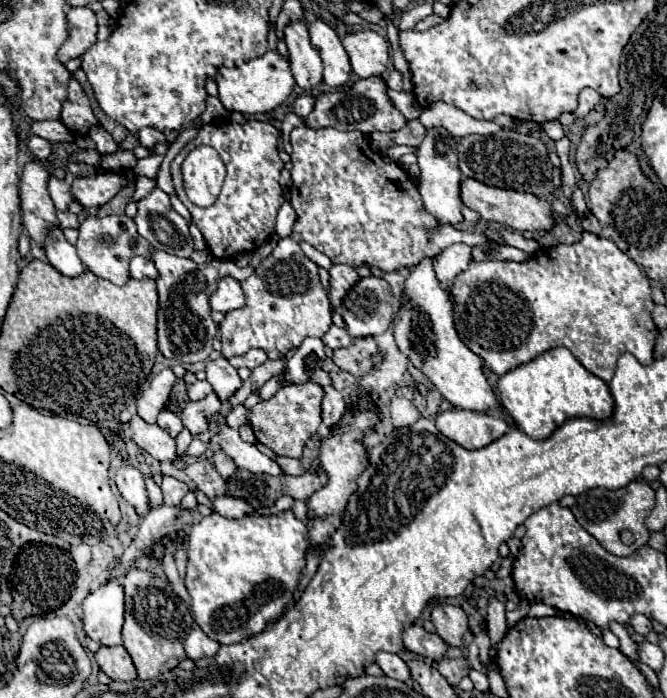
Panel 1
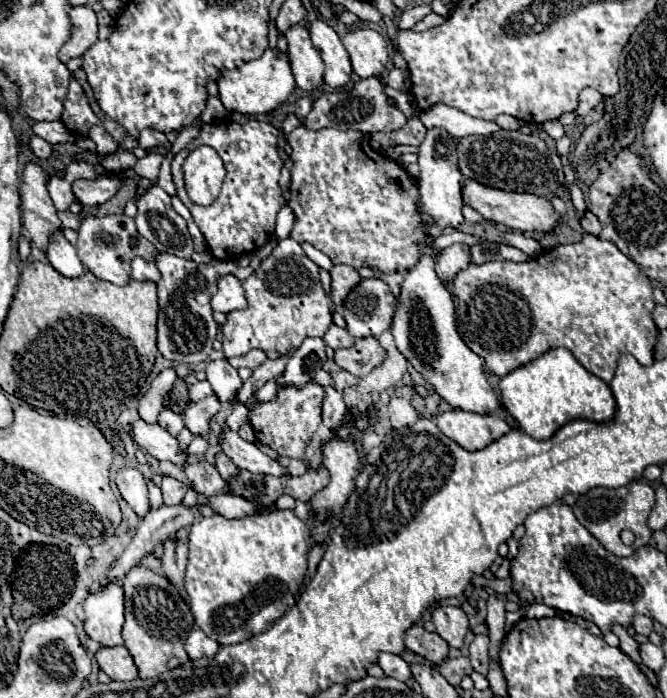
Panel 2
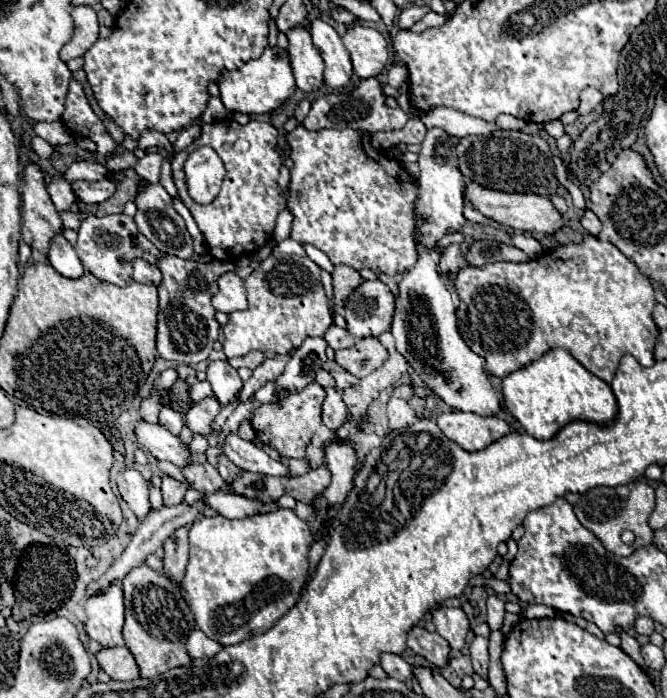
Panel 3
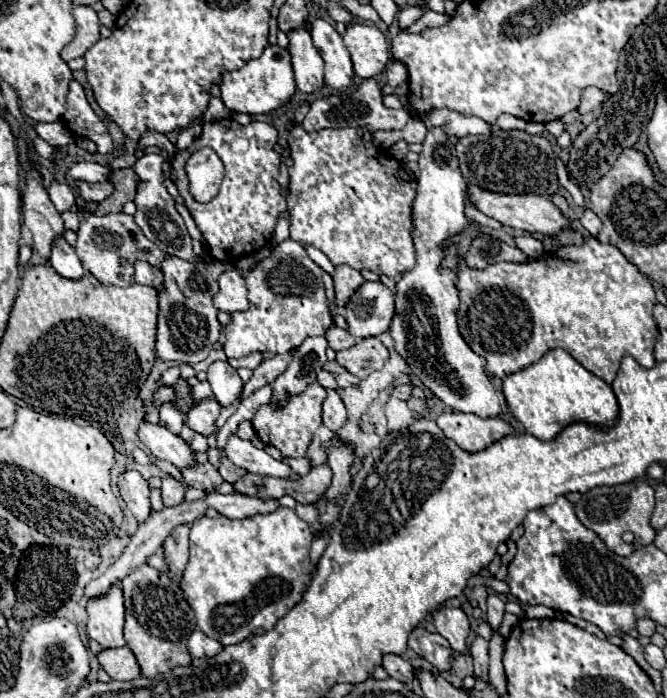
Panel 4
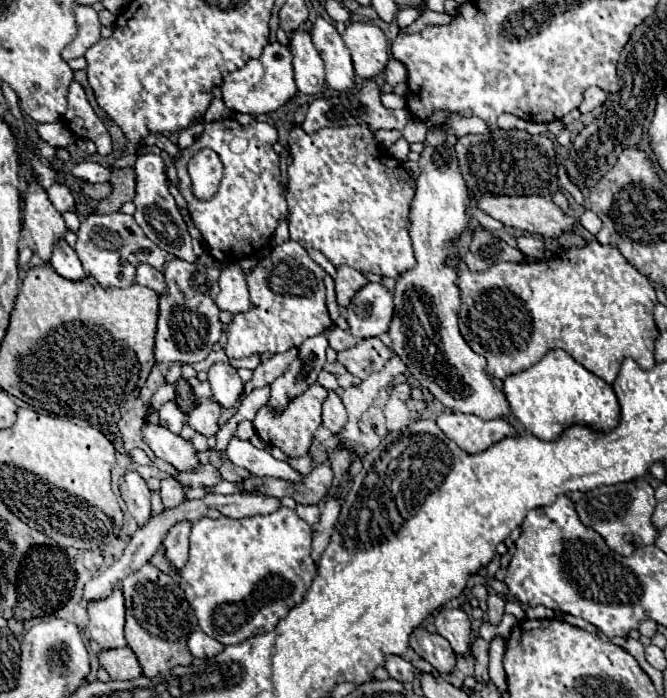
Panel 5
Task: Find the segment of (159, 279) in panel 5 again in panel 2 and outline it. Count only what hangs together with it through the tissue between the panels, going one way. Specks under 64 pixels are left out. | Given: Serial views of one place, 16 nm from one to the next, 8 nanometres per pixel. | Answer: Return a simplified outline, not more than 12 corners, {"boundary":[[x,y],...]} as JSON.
{"boundary":[[140,256],[132,258],[134,280],[158,280],[156,266]]}

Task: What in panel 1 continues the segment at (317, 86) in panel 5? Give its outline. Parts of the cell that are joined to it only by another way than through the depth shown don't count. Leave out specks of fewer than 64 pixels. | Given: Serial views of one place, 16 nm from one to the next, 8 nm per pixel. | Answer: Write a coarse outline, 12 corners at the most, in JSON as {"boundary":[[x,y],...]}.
{"boundary":[[304,20],[284,28],[288,60],[302,90],[322,80],[320,54]]}

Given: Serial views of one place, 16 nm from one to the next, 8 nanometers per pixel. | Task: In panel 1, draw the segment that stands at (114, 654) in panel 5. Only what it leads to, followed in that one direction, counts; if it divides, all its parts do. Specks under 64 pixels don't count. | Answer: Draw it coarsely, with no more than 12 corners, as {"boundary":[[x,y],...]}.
{"boundary":[[100,646],[94,658],[112,680],[134,680],[124,646]]}

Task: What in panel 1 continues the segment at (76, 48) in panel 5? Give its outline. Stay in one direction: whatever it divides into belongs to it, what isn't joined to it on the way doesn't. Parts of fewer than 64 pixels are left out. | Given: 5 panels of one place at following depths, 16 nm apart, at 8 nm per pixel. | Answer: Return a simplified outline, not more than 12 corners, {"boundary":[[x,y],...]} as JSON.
{"boundary":[[88,6],[68,10],[68,40],[60,64],[80,58],[96,42],[96,16]]}

